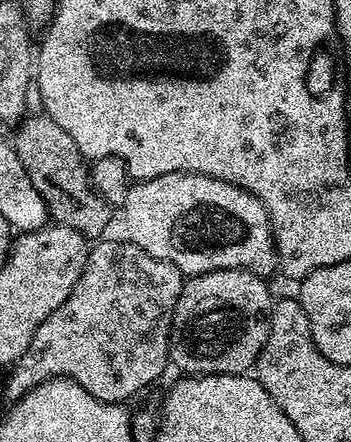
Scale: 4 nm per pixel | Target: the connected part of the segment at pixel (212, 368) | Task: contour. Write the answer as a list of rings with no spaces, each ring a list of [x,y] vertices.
[[[228,268],[227,270],[215,270],[208,272],[202,276],[188,277],[182,283],[181,293],[179,294],[179,302],[173,311],[173,324],[169,327],[169,358],[172,367],[178,368],[178,373],[188,374],[191,376],[240,376],[248,373],[250,369],[256,365],[259,354],[263,350],[263,346],[267,342],[267,334],[269,333],[269,314],[273,310],[275,303],[274,297],[269,297],[269,288],[264,279],[258,276],[256,272],[251,272],[247,268]]]

